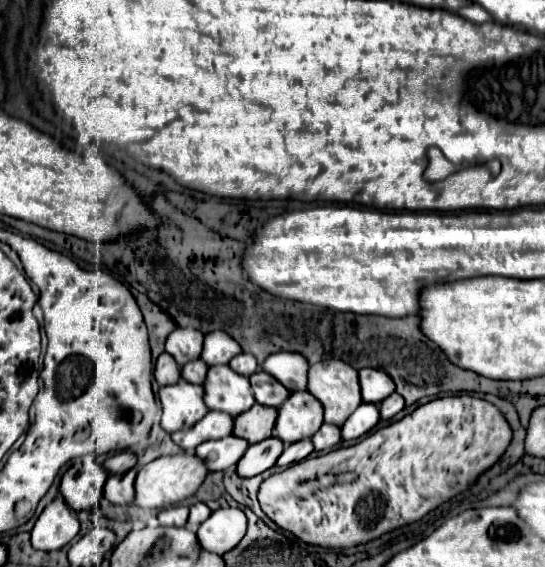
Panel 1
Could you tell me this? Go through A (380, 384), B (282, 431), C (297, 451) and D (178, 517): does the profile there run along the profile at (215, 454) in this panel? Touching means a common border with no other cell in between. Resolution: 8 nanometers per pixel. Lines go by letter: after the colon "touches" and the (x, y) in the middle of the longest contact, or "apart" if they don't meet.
A: apart
B: apart
C: apart
D: apart

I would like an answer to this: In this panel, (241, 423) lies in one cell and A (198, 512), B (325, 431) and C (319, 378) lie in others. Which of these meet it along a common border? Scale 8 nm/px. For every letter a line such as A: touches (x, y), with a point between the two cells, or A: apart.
A: apart
B: apart
C: apart

